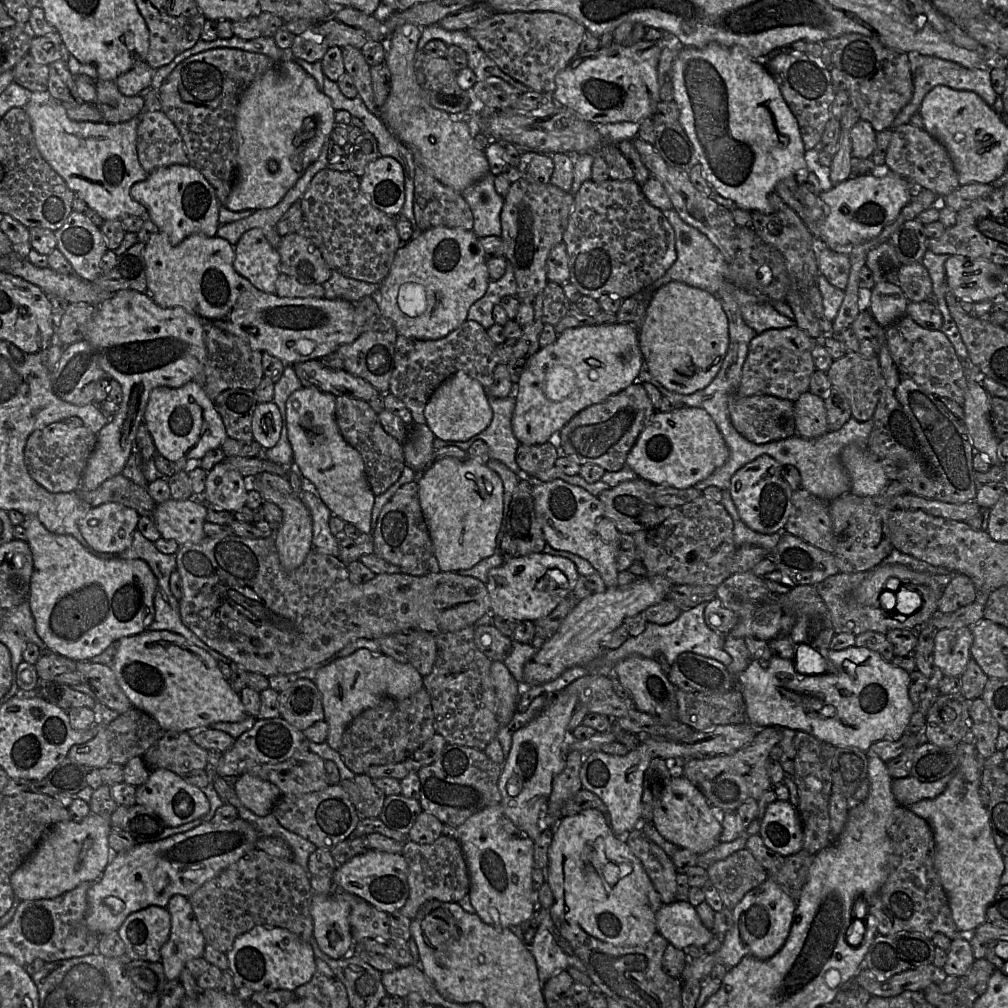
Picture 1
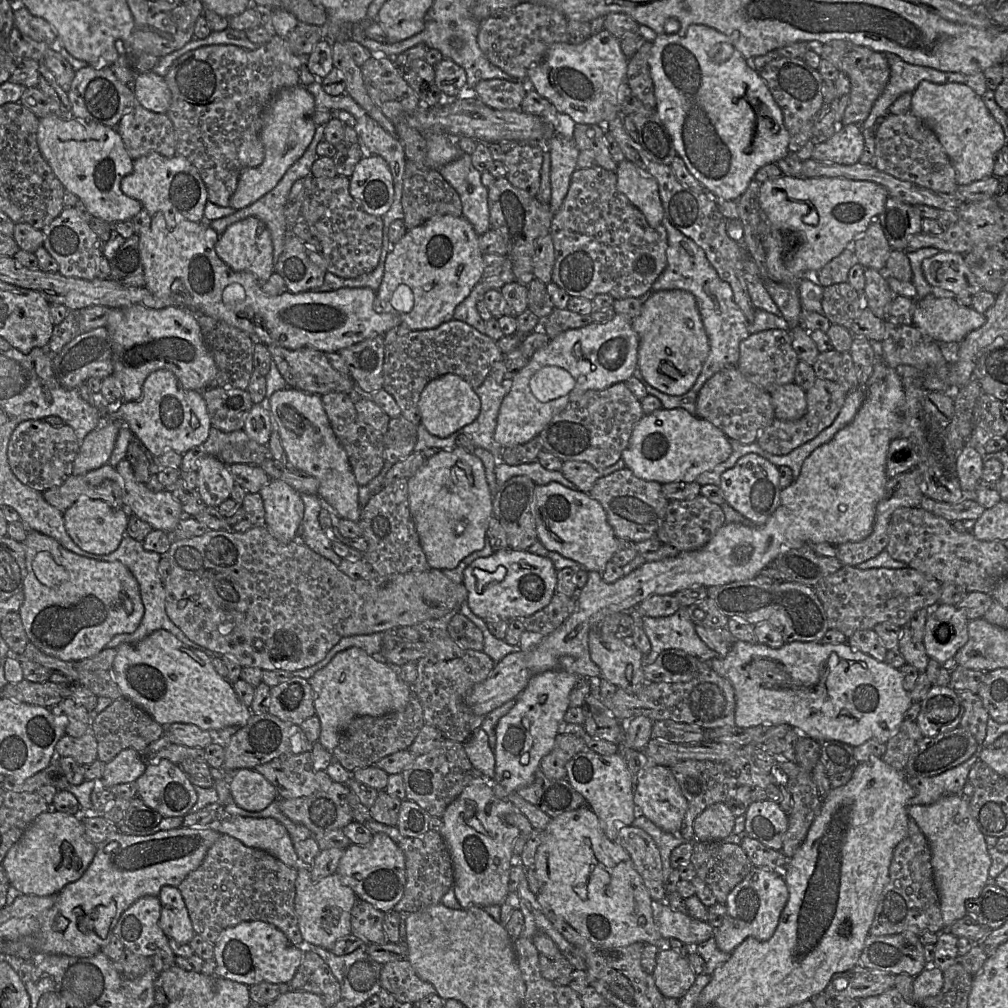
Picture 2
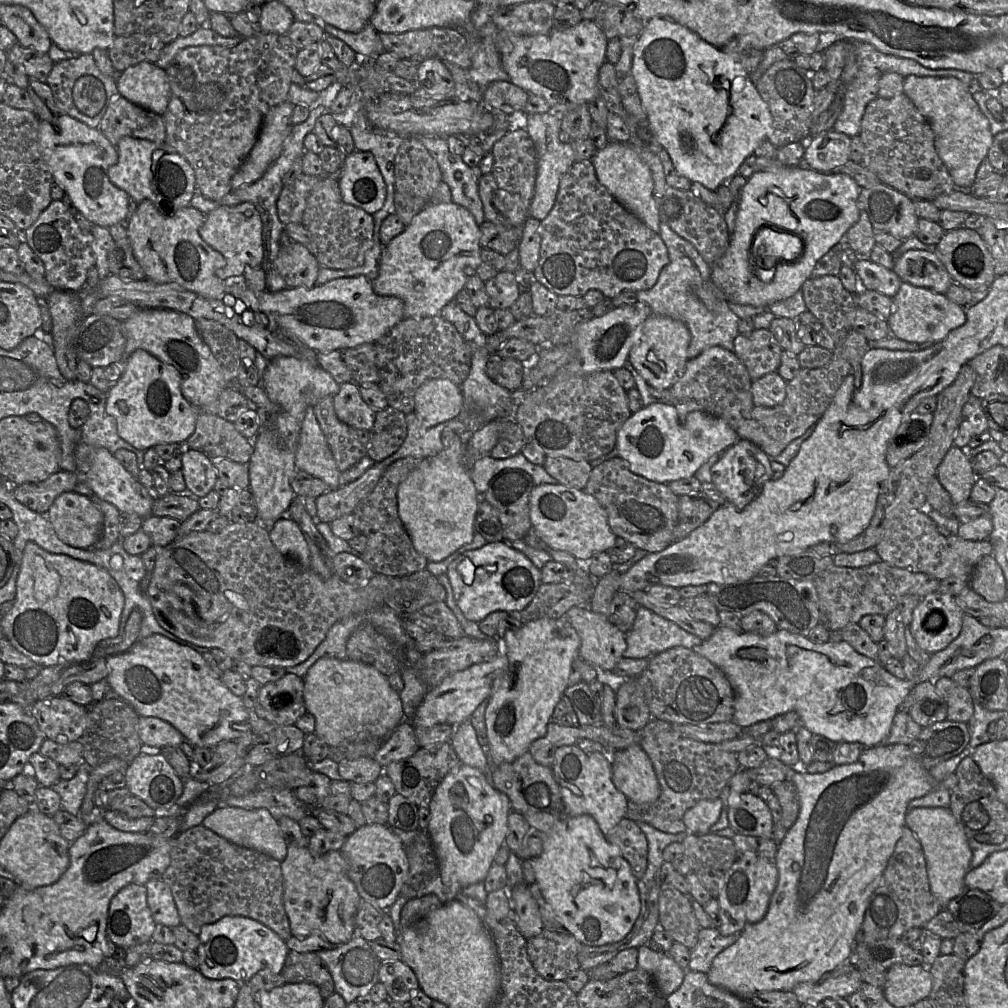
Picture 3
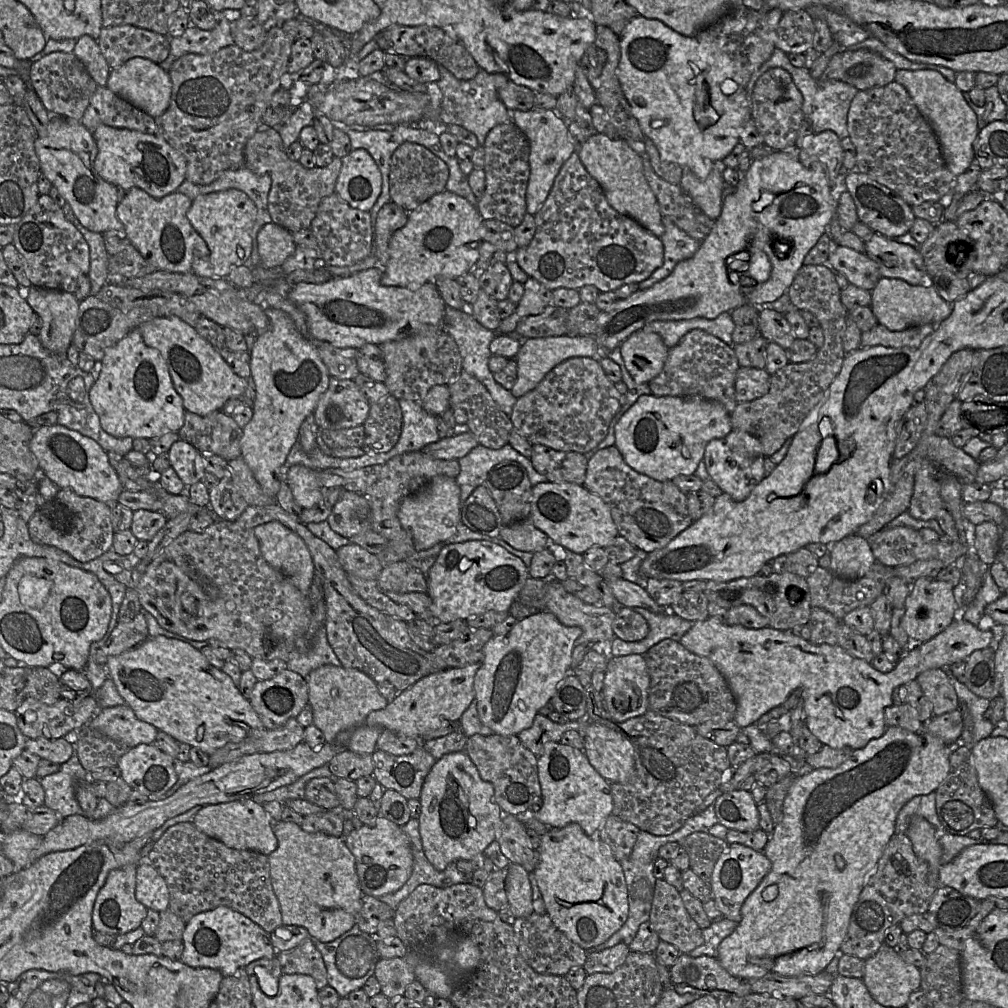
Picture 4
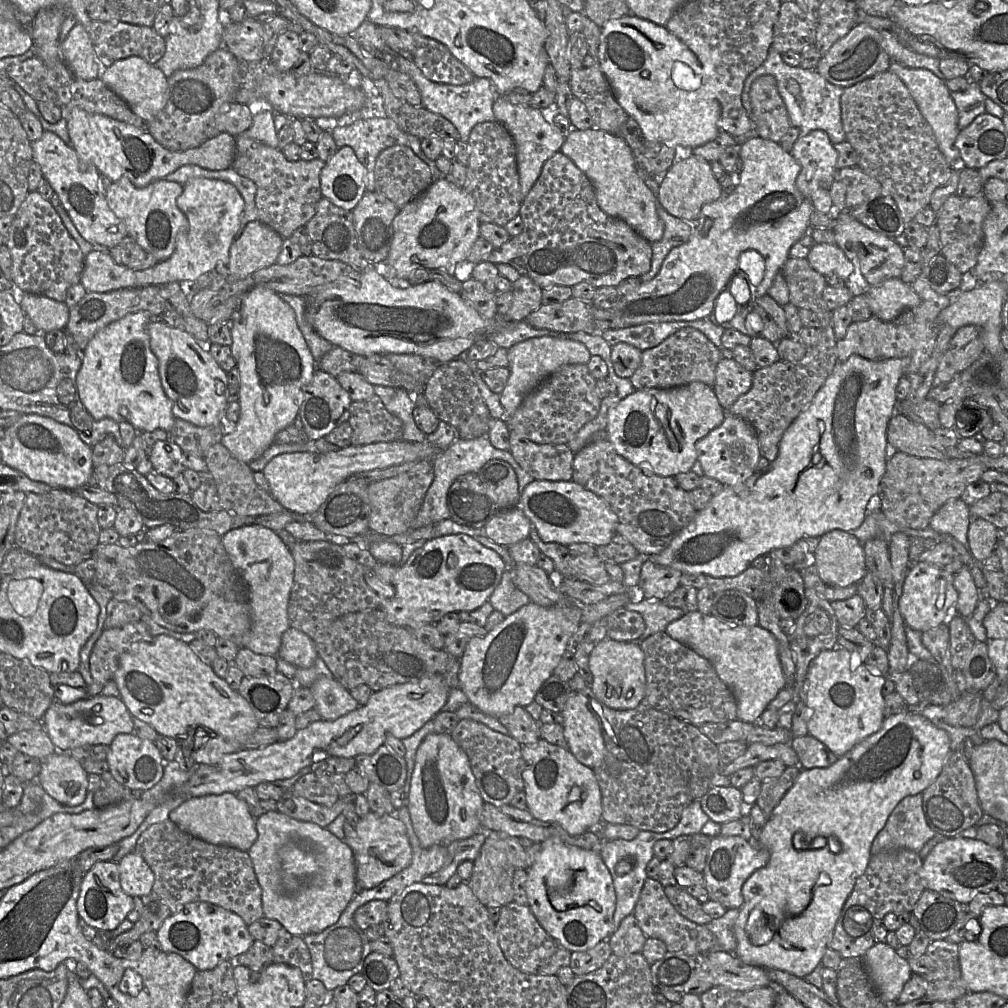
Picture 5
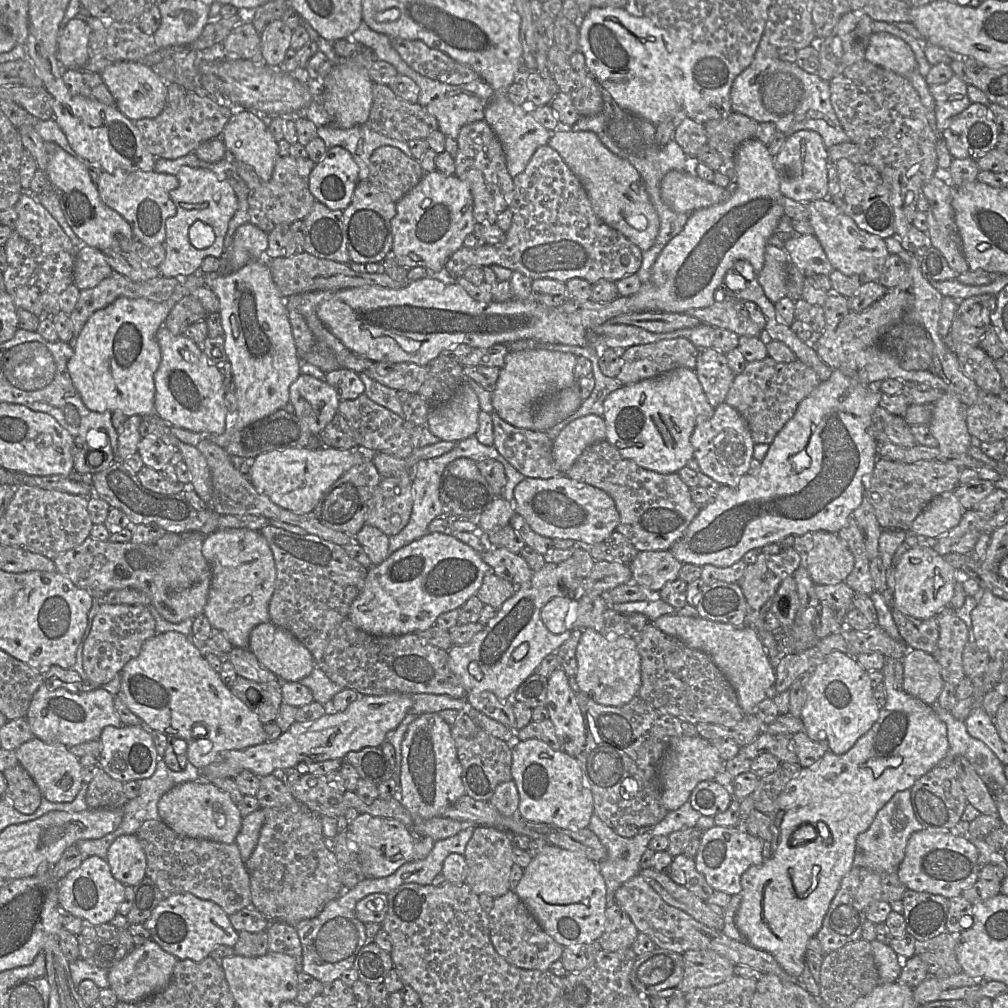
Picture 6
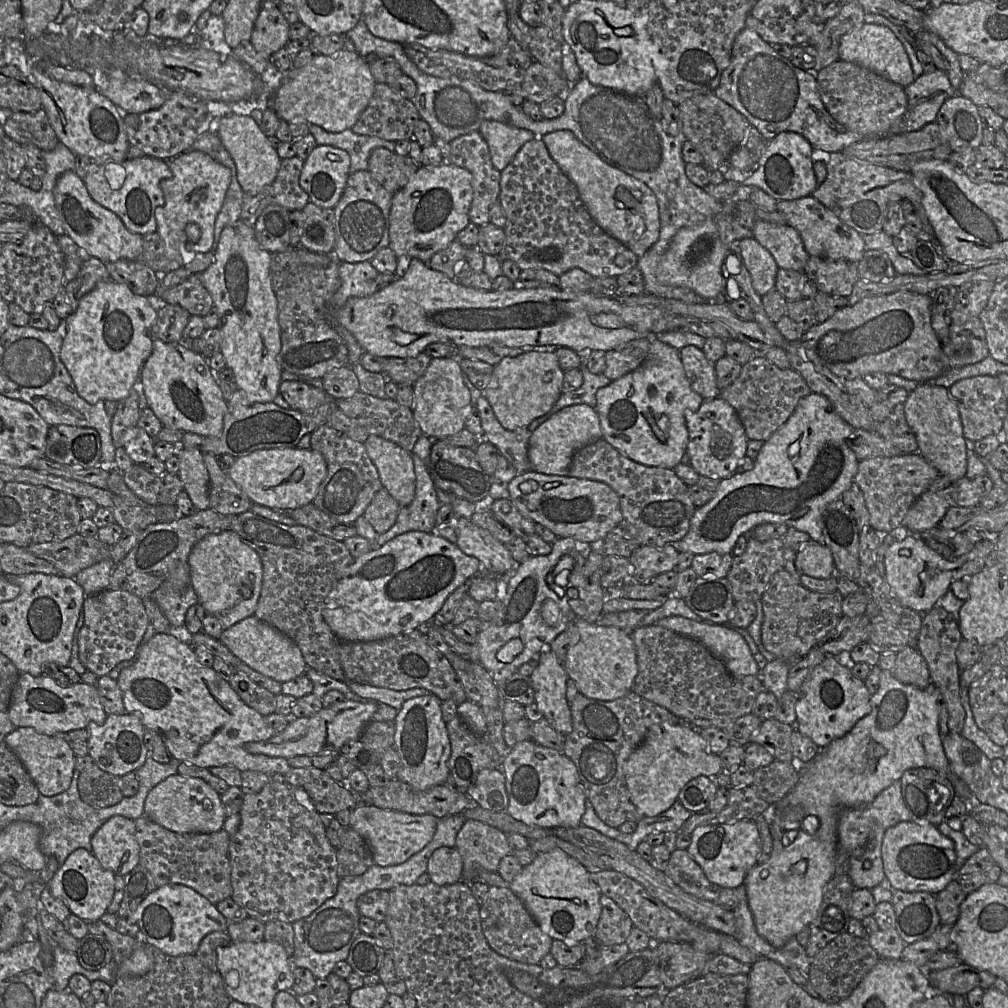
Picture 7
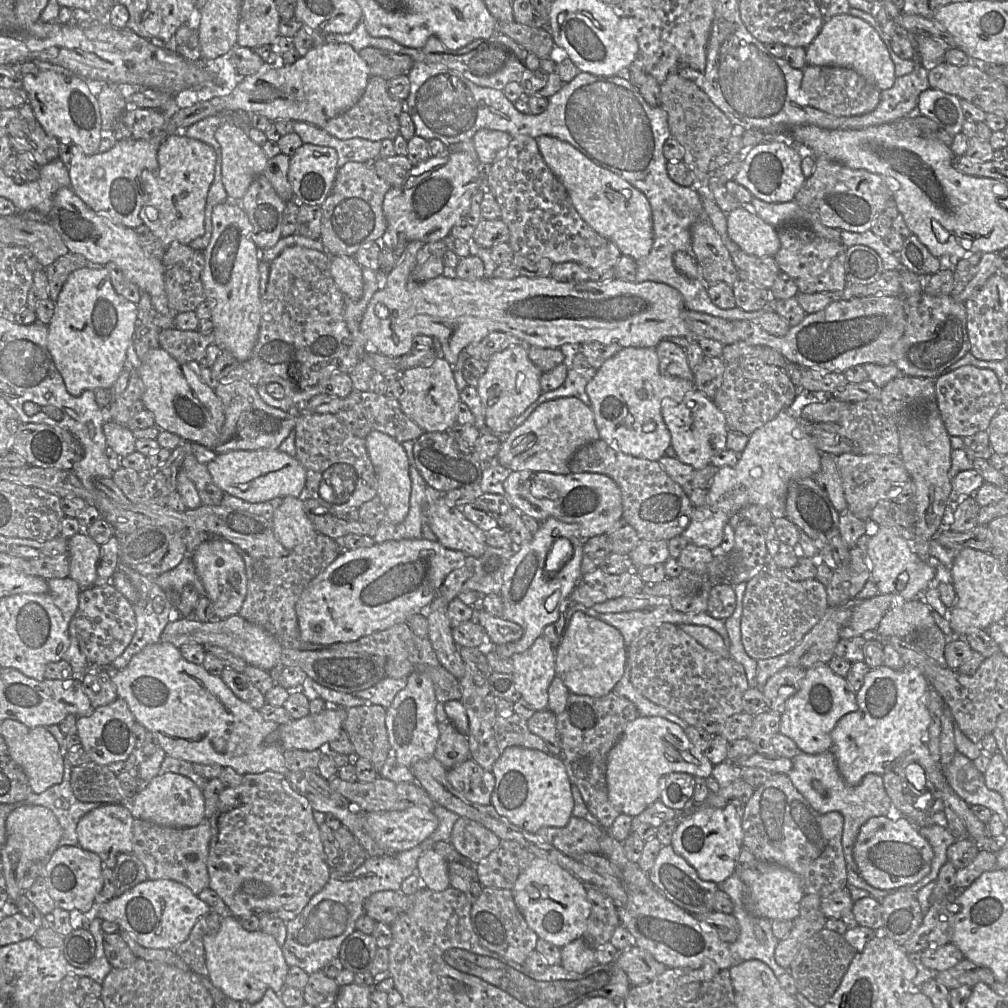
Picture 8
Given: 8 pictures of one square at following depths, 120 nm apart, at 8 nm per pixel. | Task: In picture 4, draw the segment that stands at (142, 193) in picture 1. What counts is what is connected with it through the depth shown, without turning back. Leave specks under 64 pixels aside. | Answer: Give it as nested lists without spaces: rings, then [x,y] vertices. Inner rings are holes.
[[[99,125],[92,134],[98,148],[94,168],[105,181],[117,188],[127,191],[138,187],[160,199],[176,192],[186,179],[186,159],[157,135],[107,125]]]

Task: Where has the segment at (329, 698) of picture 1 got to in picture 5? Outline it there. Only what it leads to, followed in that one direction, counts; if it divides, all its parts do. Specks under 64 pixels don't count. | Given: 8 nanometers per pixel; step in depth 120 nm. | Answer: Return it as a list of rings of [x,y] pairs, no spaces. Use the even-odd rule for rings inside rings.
[[[333,677],[318,678],[309,690],[315,699],[315,709],[323,720],[336,720],[360,707],[350,690]]]

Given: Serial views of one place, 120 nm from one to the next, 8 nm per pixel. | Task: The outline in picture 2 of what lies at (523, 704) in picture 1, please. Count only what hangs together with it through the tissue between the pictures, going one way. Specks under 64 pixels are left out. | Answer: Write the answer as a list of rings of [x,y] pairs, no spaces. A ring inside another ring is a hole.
[[[681,607],[666,617],[643,616],[642,621],[644,632],[651,644],[650,652],[642,657],[643,666],[653,663],[661,652],[668,649],[682,650],[705,662],[720,657],[696,633],[687,607]]]

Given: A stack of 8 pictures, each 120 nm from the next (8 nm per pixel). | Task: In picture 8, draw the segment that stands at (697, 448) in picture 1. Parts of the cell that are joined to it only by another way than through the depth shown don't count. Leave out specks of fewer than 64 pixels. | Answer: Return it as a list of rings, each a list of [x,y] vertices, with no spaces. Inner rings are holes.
[[[624,347],[597,369],[586,386],[594,412],[599,439],[616,451],[637,458],[658,461],[671,446],[671,435],[661,414],[664,398],[676,402],[696,390],[695,383],[663,375],[655,347]]]

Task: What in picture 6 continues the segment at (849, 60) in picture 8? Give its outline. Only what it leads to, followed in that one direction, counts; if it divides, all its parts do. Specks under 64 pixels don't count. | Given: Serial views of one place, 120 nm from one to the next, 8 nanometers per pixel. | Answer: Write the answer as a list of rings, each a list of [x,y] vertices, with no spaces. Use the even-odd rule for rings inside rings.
[[[886,32],[871,35],[865,60],[901,76],[917,70],[917,61],[910,46]]]

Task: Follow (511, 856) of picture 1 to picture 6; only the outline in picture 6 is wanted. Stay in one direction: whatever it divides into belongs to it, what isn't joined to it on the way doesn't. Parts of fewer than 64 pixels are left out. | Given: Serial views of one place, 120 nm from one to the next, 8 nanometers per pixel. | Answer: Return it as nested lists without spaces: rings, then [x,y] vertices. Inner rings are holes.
[[[438,713],[418,715],[407,727],[401,743],[400,788],[397,799],[416,821],[443,817],[445,810],[465,795],[461,766],[451,726]]]

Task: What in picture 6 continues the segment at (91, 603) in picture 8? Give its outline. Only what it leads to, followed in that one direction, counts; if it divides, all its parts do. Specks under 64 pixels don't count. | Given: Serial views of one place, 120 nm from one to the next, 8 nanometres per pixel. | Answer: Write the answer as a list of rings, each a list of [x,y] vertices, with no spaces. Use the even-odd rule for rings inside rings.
[[[101,603],[93,617],[89,635],[83,646],[83,669],[88,679],[97,687],[102,687],[111,681],[117,674],[120,674],[128,661],[138,656],[143,643],[155,634],[155,621],[145,606]]]

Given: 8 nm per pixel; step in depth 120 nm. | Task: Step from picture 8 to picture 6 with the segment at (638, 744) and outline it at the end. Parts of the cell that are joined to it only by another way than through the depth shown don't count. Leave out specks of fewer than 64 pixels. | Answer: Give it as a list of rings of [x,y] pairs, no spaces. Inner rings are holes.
[[[701,736],[674,738],[658,768],[660,799],[668,811],[677,810],[689,801],[693,789],[702,781],[713,780],[725,761],[710,741]]]

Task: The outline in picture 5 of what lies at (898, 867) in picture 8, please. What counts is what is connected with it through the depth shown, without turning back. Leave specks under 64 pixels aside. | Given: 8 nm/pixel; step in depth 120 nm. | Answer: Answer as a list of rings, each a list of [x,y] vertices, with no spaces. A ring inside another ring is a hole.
[[[947,837],[939,842],[923,859],[920,876],[926,890],[933,890],[944,897],[967,905],[978,893],[996,890],[998,883],[1005,878],[1006,857],[1001,848],[992,847],[977,839]]]

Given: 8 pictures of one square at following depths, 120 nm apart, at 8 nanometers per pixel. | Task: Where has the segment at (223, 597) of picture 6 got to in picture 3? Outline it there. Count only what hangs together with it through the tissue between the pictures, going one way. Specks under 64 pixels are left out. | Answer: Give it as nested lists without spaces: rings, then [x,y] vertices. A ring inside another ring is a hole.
[[[285,515],[269,529],[269,536],[281,554],[305,568],[311,568],[306,536],[295,521]]]

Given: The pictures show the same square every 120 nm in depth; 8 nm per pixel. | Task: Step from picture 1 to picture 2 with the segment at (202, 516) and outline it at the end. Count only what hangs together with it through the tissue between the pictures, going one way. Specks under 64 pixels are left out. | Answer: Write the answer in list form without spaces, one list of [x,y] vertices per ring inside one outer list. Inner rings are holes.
[[[126,459],[115,466],[124,480],[124,508],[153,529],[172,532],[185,516],[181,504],[167,491],[152,492],[138,482]]]

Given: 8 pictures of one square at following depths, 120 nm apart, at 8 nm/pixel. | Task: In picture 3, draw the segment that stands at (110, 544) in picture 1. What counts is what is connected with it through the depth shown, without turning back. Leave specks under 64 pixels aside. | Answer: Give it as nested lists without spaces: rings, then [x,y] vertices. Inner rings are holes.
[[[66,492],[52,503],[45,516],[66,545],[90,549],[100,538],[103,514],[86,496]]]

